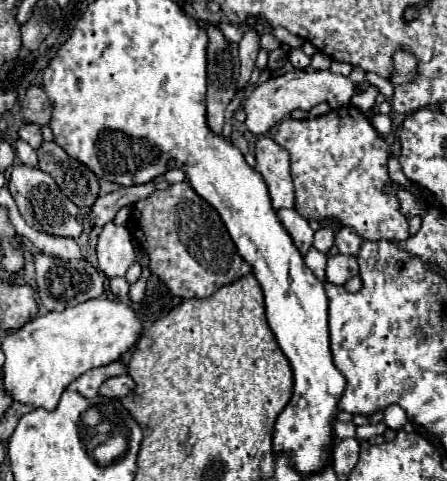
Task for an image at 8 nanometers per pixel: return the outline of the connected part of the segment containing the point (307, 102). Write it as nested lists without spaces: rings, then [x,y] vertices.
[[[312,69],[288,71],[278,77],[268,79],[266,83],[258,85],[250,93],[250,97],[244,103],[246,127],[254,135],[264,135],[270,127],[286,119],[294,109],[312,109],[322,101],[326,101],[332,109],[336,109],[336,107],[348,105],[352,93],[354,93],[354,83],[344,75],[336,75],[332,71],[312,71]]]

